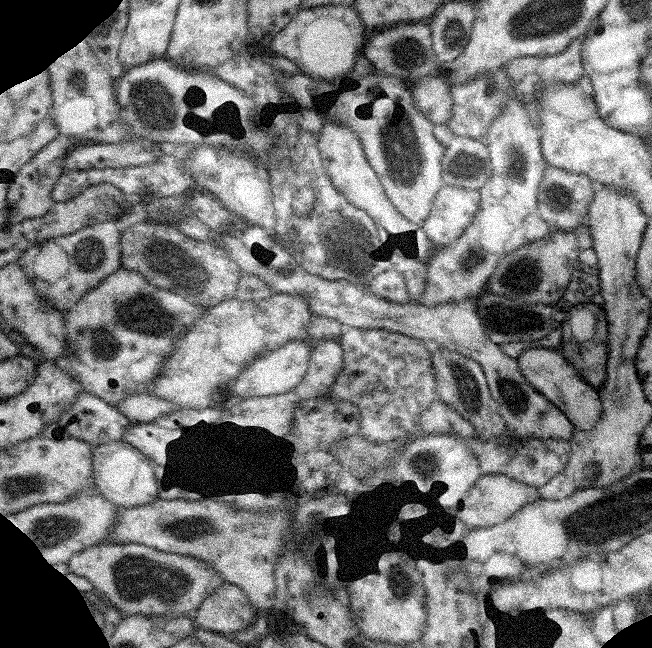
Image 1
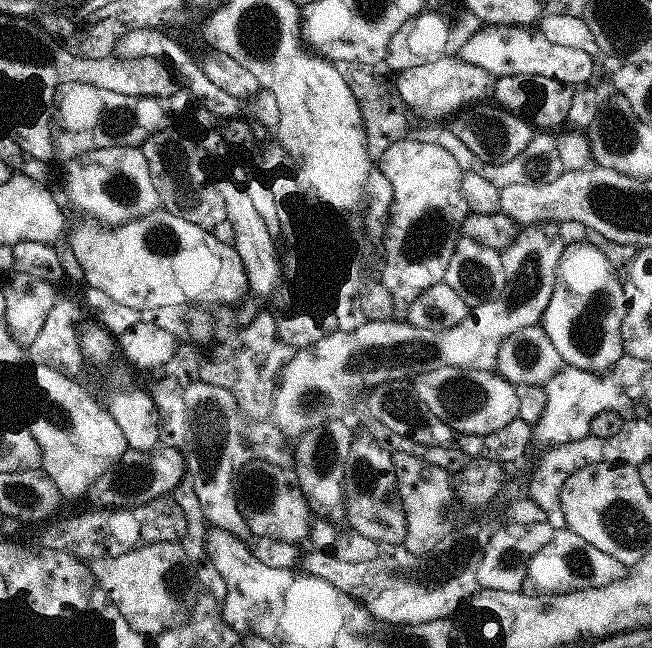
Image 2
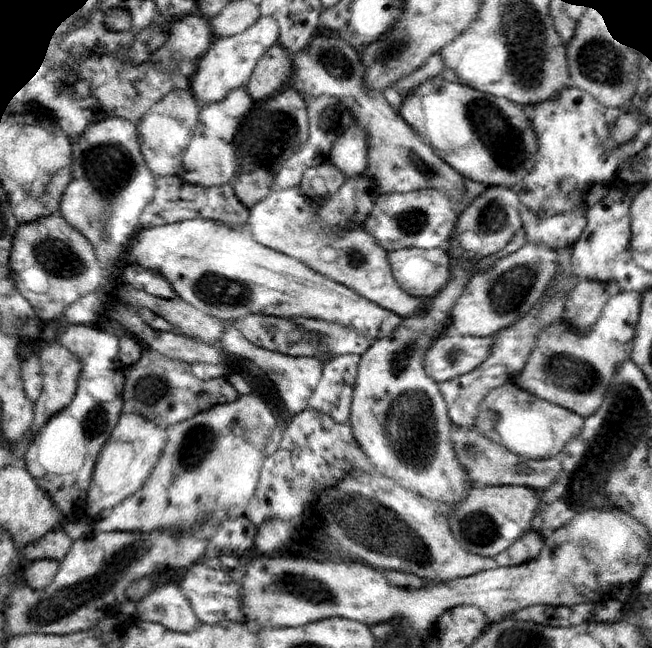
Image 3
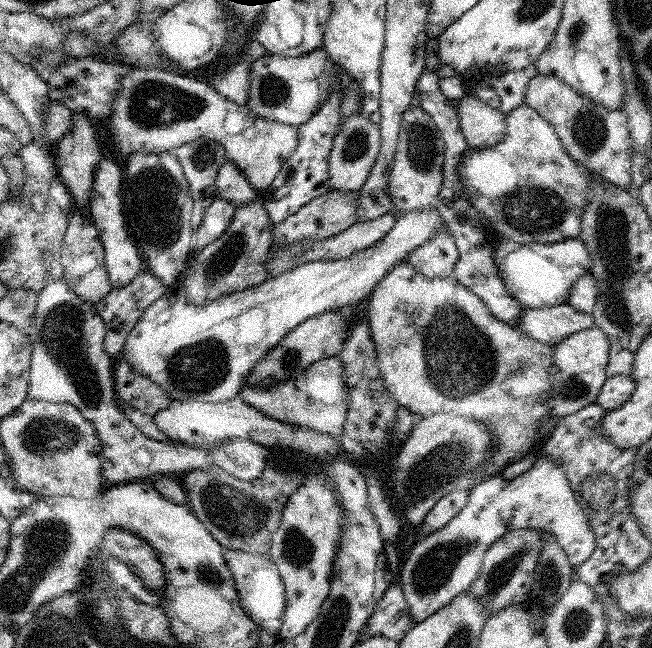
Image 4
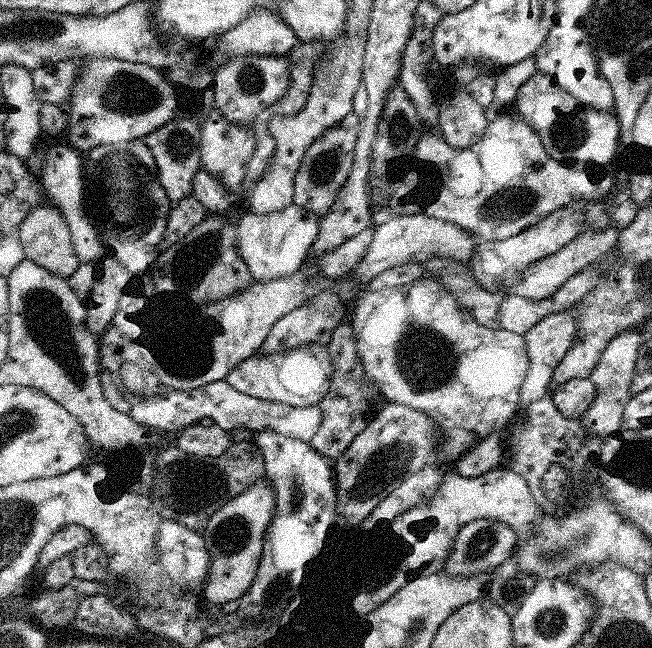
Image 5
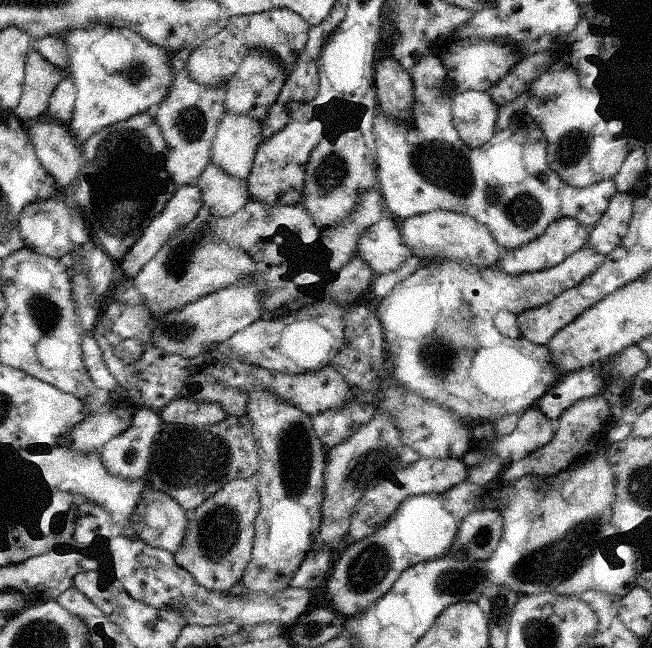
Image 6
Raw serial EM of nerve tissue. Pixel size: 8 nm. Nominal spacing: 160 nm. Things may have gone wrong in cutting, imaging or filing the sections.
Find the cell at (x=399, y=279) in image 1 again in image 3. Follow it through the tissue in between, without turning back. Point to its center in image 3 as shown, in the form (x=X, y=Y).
(x=334, y=393)

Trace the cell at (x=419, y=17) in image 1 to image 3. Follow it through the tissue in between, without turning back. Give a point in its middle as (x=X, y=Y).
(x=275, y=69)

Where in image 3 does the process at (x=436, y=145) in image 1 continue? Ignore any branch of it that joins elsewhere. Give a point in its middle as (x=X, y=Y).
(x=285, y=224)

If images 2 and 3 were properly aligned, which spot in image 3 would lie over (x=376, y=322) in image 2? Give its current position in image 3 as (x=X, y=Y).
(x=383, y=324)

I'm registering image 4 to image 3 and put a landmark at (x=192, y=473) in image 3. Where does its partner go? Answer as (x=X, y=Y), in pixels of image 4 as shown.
(x=319, y=555)

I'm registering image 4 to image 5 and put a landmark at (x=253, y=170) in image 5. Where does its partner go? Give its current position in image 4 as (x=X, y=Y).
(x=285, y=173)

